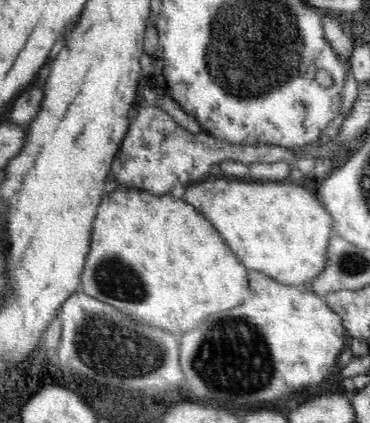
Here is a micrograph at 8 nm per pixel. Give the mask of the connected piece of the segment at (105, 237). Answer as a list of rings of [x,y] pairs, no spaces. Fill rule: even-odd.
[[[117,187],[112,193],[105,194],[100,210],[97,216],[94,217],[91,232],[91,250],[87,254],[87,264],[85,264],[85,270],[81,275],[81,289],[85,290],[85,294],[103,301],[105,304],[111,304],[115,308],[126,314],[127,316],[133,316],[137,320],[143,320],[143,322],[151,322],[151,324],[159,324],[159,326],[179,326],[181,322],[175,320],[175,318],[183,318],[185,320],[185,328],[195,324],[197,320],[203,320],[207,318],[209,314],[215,314],[219,310],[231,310],[231,308],[238,307],[245,294],[249,294],[249,276],[247,269],[241,264],[240,260],[237,260],[236,256],[233,256],[233,252],[227,246],[227,243],[221,238],[221,235],[217,232],[217,229],[206,219],[205,216],[199,214],[195,210],[194,206],[187,204],[183,199],[177,199],[172,194],[164,196],[155,196],[145,189],[139,188],[126,188]]]

